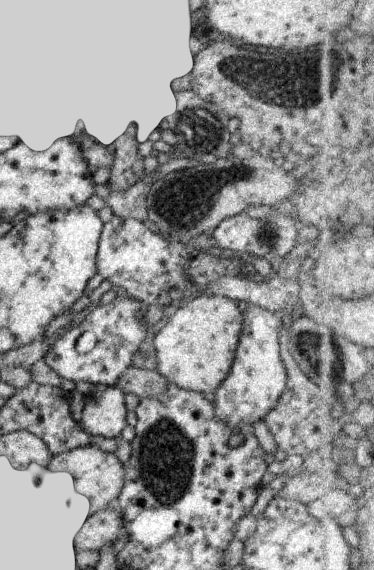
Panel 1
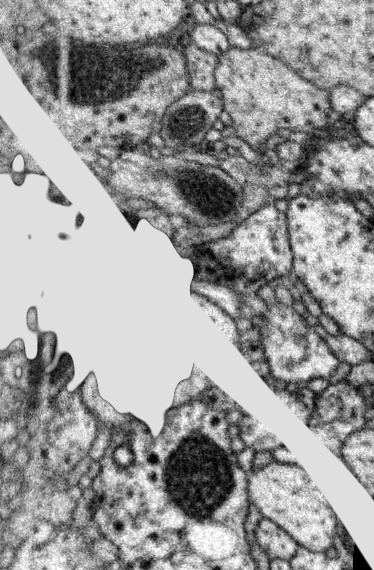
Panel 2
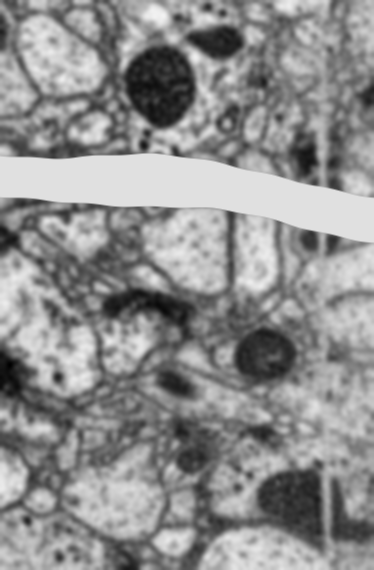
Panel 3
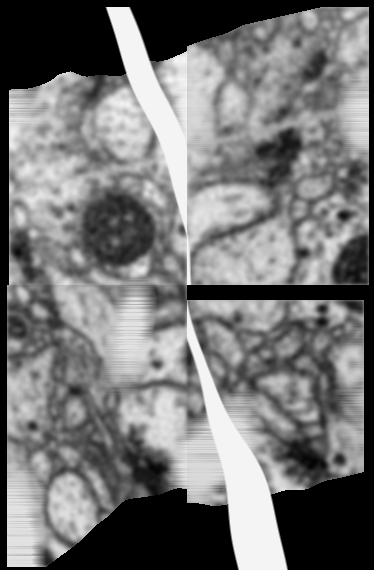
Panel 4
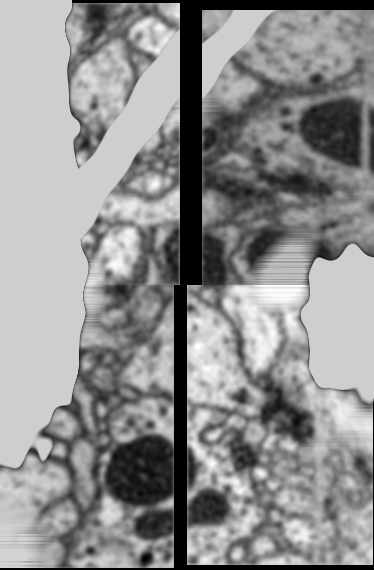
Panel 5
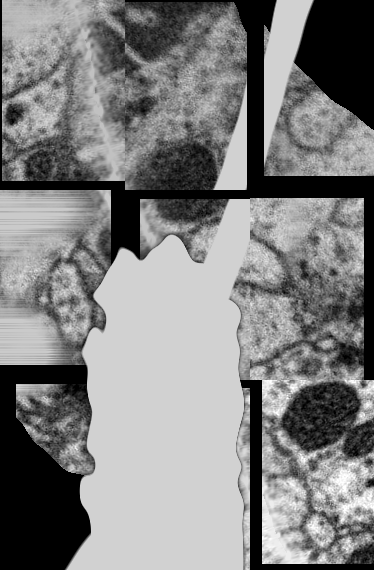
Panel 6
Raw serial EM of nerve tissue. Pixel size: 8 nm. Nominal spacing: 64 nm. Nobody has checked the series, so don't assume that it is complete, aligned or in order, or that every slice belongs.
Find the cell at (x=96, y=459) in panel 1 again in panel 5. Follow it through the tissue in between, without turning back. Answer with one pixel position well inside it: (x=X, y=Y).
(x=26, y=483)

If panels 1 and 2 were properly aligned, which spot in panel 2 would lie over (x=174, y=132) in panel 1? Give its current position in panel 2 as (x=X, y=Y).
(x=210, y=129)

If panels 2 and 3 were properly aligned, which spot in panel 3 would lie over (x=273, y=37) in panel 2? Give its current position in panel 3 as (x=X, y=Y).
(x=105, y=559)

